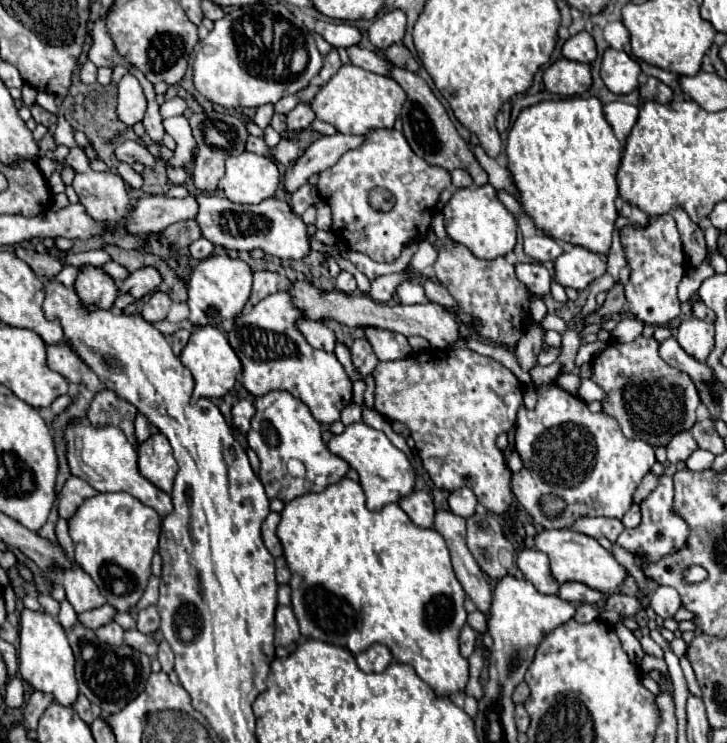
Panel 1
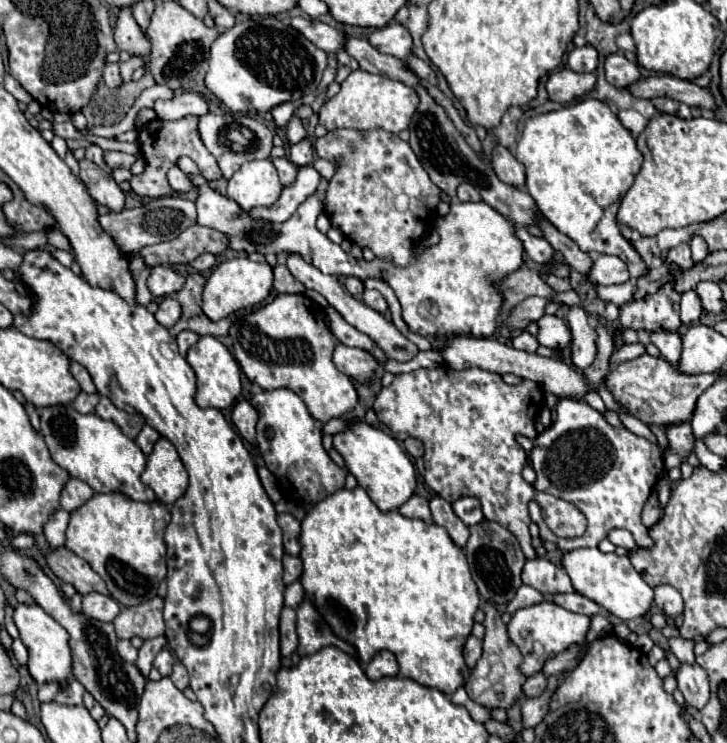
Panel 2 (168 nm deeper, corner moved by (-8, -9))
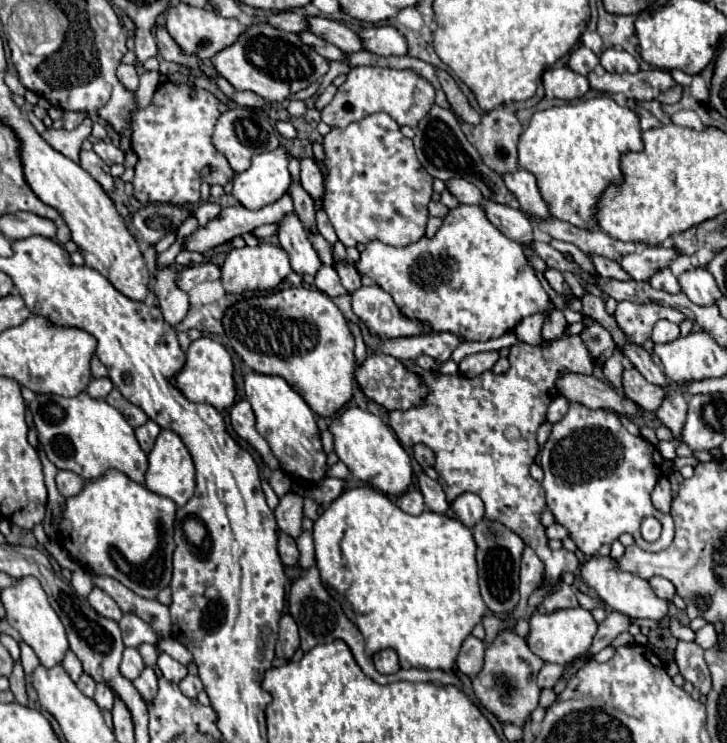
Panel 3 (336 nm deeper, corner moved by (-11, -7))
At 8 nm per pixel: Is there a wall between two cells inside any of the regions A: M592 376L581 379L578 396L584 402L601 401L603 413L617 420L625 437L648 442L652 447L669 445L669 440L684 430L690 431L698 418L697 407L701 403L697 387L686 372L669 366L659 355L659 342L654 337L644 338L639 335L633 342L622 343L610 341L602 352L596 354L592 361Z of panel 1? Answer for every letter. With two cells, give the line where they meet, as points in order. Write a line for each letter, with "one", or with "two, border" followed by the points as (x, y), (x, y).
A: two, border (589, 379), (592, 379), (605, 393), (601, 401)

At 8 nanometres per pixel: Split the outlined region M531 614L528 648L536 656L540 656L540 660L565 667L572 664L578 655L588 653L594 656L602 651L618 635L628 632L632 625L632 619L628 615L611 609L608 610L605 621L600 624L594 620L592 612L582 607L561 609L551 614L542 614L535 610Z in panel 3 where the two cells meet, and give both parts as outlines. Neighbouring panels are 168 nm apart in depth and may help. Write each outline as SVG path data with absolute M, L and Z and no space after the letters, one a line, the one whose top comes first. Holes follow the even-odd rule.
M575 607L561 609L551 614L542 614L535 610L531 614L527 645L532 653L540 656L540 660L568 667L578 655L589 654L599 624L594 620L592 612L582 607Z
M609 609L605 621L598 624L596 636L592 641L589 654L594 656L599 651L602 651L618 635L628 632L628 628L631 625L632 619L628 615Z

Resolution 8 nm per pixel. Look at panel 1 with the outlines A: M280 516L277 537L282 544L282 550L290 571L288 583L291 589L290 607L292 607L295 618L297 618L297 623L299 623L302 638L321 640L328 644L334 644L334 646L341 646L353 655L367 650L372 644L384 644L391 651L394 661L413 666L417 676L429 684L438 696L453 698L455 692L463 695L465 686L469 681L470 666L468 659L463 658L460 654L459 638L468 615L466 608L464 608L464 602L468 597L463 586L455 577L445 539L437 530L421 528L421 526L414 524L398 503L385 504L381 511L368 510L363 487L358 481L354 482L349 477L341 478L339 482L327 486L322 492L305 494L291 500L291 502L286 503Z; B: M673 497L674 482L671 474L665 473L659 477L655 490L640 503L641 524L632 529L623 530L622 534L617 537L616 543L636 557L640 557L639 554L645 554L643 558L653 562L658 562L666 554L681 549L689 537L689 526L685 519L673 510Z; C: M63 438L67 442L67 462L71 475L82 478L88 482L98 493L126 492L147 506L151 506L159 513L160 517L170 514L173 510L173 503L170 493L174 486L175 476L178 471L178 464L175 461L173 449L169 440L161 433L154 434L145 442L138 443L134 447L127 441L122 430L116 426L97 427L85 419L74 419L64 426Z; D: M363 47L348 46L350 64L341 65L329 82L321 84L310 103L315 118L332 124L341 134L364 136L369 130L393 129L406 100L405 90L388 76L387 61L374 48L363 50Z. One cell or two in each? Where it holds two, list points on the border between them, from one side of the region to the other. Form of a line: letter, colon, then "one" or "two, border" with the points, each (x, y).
A: one
B: one
C: two, border (136, 447), (138, 470), (154, 485), (169, 494)
D: two, border (350, 63), (352, 62), (375, 73), (387, 75)

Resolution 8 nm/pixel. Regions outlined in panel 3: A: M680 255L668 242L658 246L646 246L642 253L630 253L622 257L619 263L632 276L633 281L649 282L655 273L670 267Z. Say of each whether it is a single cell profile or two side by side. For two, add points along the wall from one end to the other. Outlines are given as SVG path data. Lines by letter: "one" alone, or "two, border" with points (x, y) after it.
A: one

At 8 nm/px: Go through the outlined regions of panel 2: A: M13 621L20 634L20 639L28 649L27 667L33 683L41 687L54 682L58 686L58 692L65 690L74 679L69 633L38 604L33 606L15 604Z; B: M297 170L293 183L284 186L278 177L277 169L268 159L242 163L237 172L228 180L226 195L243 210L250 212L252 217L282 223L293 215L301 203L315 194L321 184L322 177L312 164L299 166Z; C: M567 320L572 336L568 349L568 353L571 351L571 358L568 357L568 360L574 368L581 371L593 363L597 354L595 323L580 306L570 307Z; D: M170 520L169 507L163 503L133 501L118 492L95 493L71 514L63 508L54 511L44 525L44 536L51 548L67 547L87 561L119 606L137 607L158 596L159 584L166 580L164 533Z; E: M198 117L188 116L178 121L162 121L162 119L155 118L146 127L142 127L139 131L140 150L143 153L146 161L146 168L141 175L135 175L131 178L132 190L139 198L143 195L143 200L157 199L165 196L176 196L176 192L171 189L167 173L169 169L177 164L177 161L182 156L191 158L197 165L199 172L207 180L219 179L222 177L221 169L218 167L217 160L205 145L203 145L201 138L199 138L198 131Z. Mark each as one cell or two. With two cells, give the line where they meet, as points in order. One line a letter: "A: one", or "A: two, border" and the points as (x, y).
A: one
B: two, border (284, 186), (274, 202), (267, 206), (255, 207), (249, 211)
C: one
D: two, border (70, 514), (66, 526), (64, 545)
E: one

